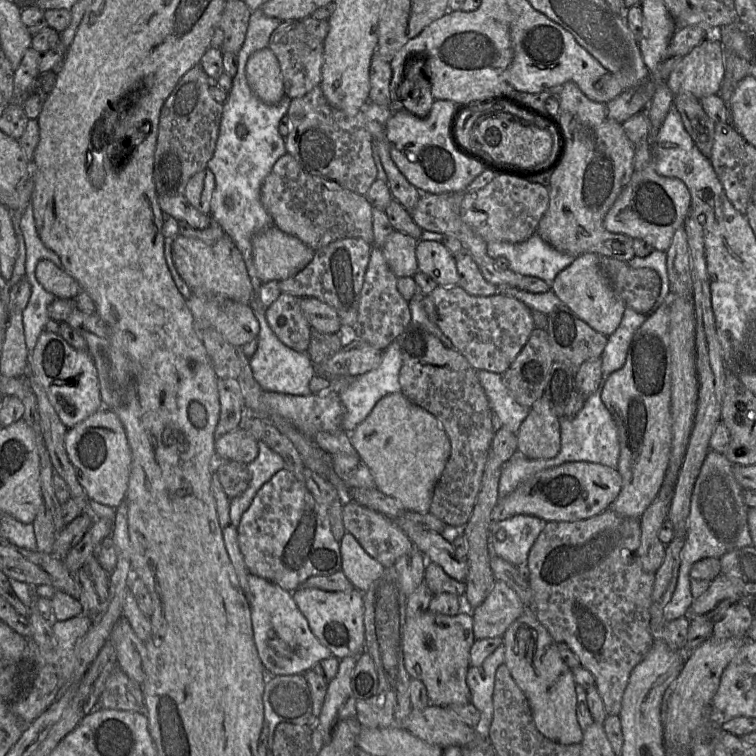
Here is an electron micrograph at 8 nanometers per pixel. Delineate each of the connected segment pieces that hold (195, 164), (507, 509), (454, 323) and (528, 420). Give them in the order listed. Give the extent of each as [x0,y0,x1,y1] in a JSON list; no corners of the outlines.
[[153,65,223,195],[491,461,622,522],[422,286,535,375],[515,397,560,459]]

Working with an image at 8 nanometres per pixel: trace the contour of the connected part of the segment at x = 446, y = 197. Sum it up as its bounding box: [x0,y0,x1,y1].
[408,192,522,288]

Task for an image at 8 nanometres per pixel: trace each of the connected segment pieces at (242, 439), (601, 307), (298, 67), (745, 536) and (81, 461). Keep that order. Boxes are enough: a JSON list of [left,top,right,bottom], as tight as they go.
[[215,427,258,465],[549,253,625,337],[268,20,323,99],[664,450,752,620],[65,408,132,508]]

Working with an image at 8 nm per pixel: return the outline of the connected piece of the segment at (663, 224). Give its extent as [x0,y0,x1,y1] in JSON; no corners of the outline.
[604,164,691,252]

